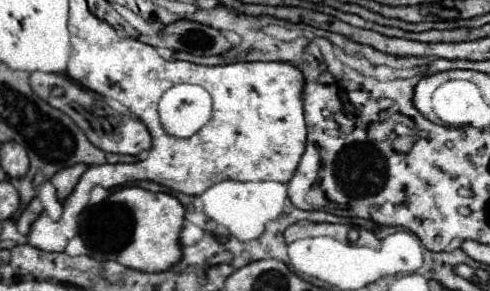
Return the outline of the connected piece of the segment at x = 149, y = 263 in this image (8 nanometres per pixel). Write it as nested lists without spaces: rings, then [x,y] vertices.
[[[137,185],[115,189],[103,203],[87,207],[79,217],[79,235],[89,255],[97,261],[113,259],[137,271],[167,271],[181,259],[177,243],[181,223],[185,219],[183,205],[169,193],[151,193]]]

